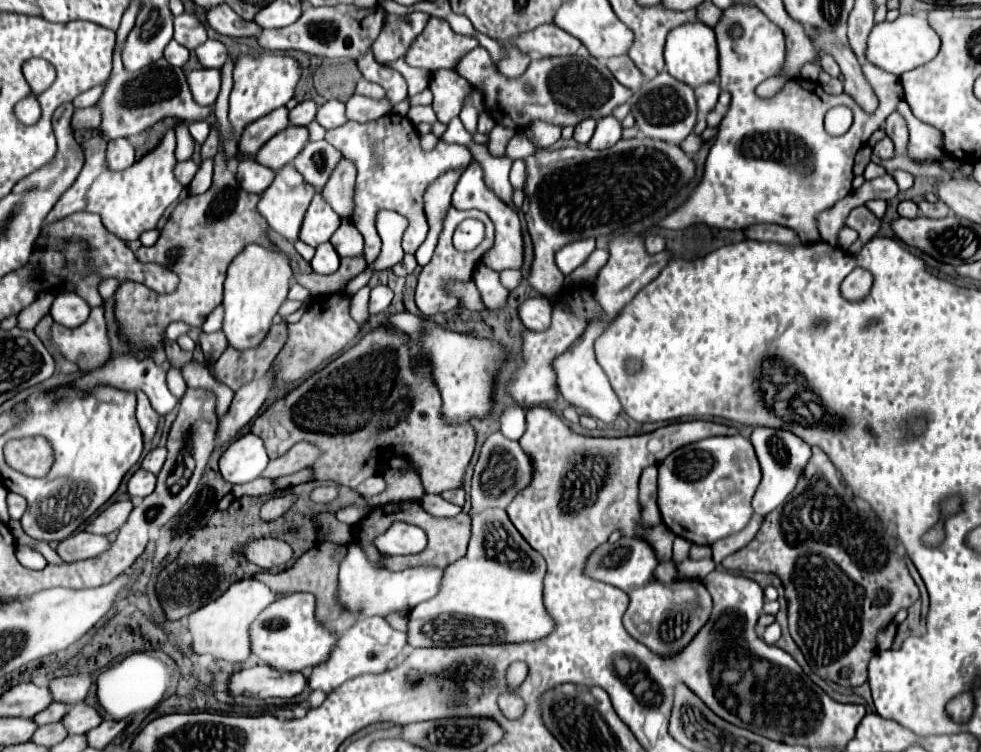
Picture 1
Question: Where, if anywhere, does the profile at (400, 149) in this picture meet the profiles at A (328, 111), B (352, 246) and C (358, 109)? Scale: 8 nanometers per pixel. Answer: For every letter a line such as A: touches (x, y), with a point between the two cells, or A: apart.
A: touches (337, 126)
B: touches (359, 232)
C: touches (369, 120)

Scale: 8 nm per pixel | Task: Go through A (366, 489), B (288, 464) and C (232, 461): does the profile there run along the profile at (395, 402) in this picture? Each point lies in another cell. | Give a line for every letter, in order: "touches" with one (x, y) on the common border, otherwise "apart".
A: touches (367, 478)
B: touches (296, 444)
C: touches (262, 441)

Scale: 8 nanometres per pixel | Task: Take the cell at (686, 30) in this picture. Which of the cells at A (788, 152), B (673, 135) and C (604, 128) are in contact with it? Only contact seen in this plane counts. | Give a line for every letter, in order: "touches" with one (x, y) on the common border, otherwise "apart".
A: touches (716, 52)
B: touches (679, 79)
C: apart

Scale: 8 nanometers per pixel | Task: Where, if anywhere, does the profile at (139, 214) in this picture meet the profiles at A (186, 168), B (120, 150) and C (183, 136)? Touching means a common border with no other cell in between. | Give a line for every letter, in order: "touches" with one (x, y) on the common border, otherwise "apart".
A: touches (175, 175)
B: touches (112, 168)
C: touches (176, 144)

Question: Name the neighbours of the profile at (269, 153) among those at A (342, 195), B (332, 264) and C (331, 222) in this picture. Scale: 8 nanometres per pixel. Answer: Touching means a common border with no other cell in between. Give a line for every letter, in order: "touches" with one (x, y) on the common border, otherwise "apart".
A: apart
B: apart
C: apart

